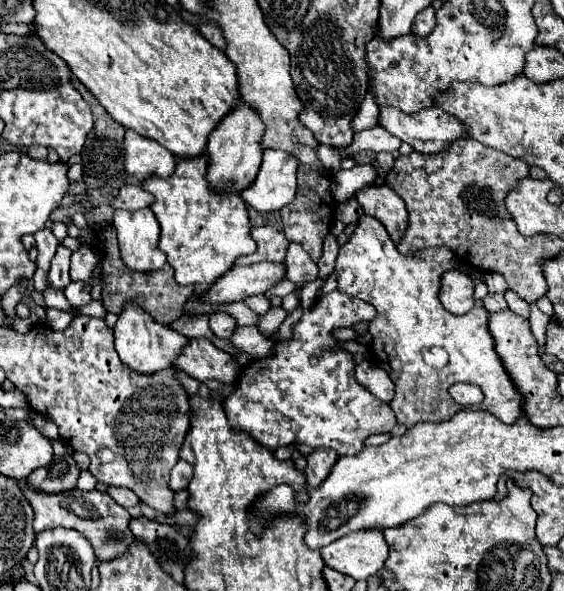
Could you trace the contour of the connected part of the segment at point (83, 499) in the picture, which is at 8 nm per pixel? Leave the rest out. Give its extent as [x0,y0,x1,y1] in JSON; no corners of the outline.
[18,481,136,561]

